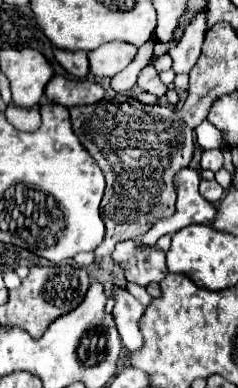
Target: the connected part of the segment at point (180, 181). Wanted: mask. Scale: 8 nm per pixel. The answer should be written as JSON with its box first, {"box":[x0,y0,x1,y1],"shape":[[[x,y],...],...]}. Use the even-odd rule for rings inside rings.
{"box":[139,168,215,246],"shape":[[[181,168],[175,178],[175,192],[177,192],[177,208],[171,218],[159,220],[147,234],[141,236],[139,244],[153,246],[161,236],[175,234],[189,224],[211,224],[215,216],[215,206],[207,202],[199,194],[199,172],[193,168]]]}

